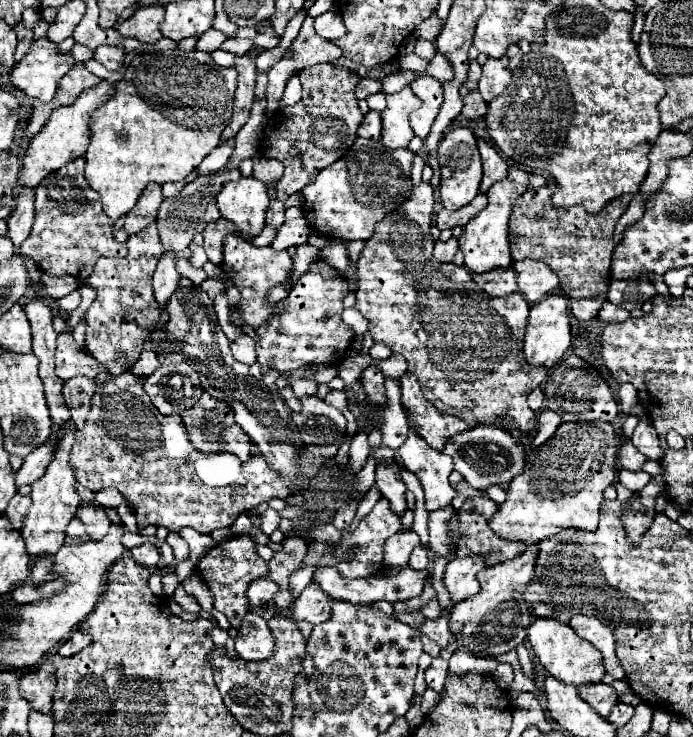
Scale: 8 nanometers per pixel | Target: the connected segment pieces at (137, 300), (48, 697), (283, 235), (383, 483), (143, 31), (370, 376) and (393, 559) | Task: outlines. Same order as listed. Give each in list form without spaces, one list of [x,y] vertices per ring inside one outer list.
[[[156,223],[148,225],[142,233],[128,237],[128,253],[122,259],[100,259],[88,277],[88,285],[96,291],[96,299],[86,313],[86,351],[98,363],[120,363],[122,367],[132,367],[138,363],[148,335],[160,319],[160,305],[152,293],[152,273],[160,255],[164,253],[162,241],[158,237]]]
[[[42,663],[38,669],[26,673],[20,679],[20,693],[40,713],[52,713],[52,701],[56,691],[56,669],[50,663]]]
[[[304,217],[290,219],[290,221],[284,221],[284,225],[278,229],[278,233],[272,241],[272,247],[288,249],[292,245],[302,245],[308,241],[308,235],[310,235],[310,225]]]
[[[396,461],[376,465],[376,487],[380,489],[382,497],[386,497],[390,501],[390,509],[398,515],[402,515],[406,511],[406,499],[404,499],[406,485],[404,485],[400,473],[402,471]]]
[[[162,5],[142,7],[132,17],[128,17],[118,27],[118,31],[124,37],[132,37],[132,39],[138,39],[142,43],[154,43],[154,41],[162,39],[162,33],[160,33],[160,21],[162,19],[164,19],[164,7]]]
[[[366,367],[364,373],[362,373],[362,385],[368,393],[368,399],[374,403],[374,405],[380,405],[380,409],[386,409],[386,387],[384,387],[384,375],[380,373],[378,367]]]
[[[414,531],[392,535],[384,543],[384,565],[386,567],[396,567],[396,569],[406,567],[408,565],[408,557],[410,557],[412,549],[418,543],[420,543],[420,537]]]

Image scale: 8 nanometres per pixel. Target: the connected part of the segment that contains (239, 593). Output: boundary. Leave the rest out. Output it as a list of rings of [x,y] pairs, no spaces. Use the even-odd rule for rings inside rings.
[[[248,533],[234,535],[208,549],[208,553],[200,559],[200,563],[194,569],[212,591],[214,609],[224,613],[234,629],[240,629],[244,613],[248,613],[248,585],[256,579],[268,577],[268,563],[256,553],[256,545],[258,543]]]

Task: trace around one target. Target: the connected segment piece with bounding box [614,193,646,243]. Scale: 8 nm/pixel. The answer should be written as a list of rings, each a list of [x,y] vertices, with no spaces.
[[[640,193],[632,197],[632,201],[630,201],[628,209],[626,209],[626,211],[624,211],[624,215],[620,217],[620,221],[616,223],[614,231],[614,241],[616,243],[622,239],[624,229],[626,229],[628,225],[632,225],[636,219],[640,219],[640,217],[644,215],[644,201],[646,201],[646,199],[644,199],[644,197],[640,197]]]

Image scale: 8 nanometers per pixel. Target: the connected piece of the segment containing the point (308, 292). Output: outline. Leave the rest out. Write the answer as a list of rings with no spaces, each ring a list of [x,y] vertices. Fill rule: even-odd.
[[[314,261],[310,265],[310,271],[304,273],[296,285],[292,287],[290,295],[286,301],[280,303],[280,315],[268,319],[264,325],[260,325],[260,329],[256,329],[260,341],[256,343],[256,357],[258,363],[262,365],[262,371],[268,369],[278,369],[278,371],[294,371],[300,369],[304,365],[336,365],[344,353],[350,347],[350,341],[354,339],[354,331],[342,321],[342,299],[348,293],[348,281],[336,273],[336,269],[332,269],[328,263],[324,261]]]

